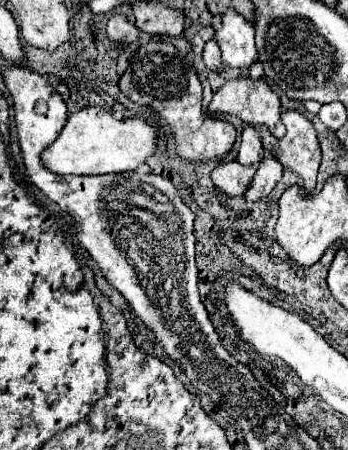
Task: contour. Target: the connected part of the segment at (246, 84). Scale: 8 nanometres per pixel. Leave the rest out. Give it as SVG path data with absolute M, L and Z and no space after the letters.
M237 78L231 80L227 84L223 84L213 100L209 102L209 112L217 114L217 116L235 116L239 118L245 126L255 126L257 130L261 126L267 126L271 130L271 134L275 138L281 138L285 134L285 126L281 122L281 104L279 104L279 96L269 88L269 84L265 80L251 80L251 78Z

